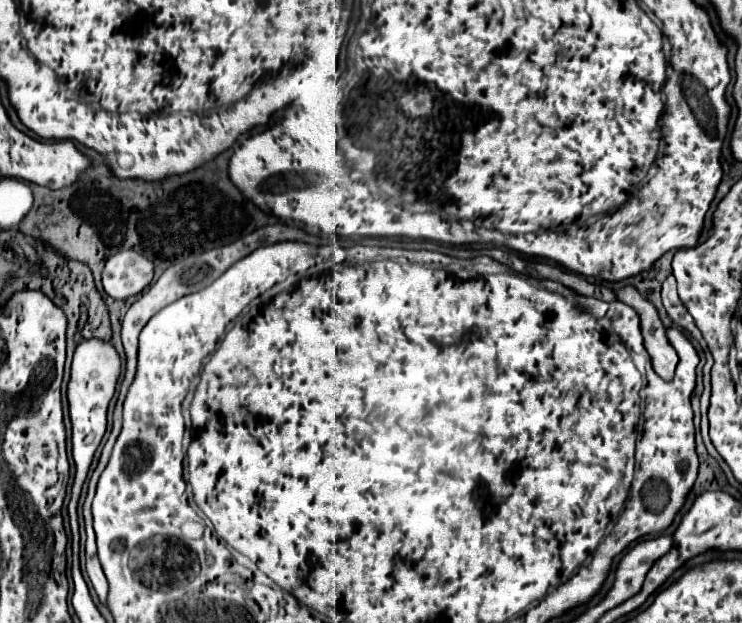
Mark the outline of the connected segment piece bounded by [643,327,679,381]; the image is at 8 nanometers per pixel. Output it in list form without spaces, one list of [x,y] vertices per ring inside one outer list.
[[[663,327],[663,341],[661,341],[661,335],[659,339],[643,339],[645,341],[645,349],[647,353],[651,355],[651,363],[653,363],[653,369],[655,373],[665,379],[665,381],[671,381],[673,375],[675,375],[675,367],[677,367],[677,353],[675,349],[667,343],[667,337],[665,337],[665,327]]]

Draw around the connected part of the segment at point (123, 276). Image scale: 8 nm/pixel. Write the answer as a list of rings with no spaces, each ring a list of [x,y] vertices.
[[[131,249],[111,255],[101,273],[103,289],[113,299],[139,295],[153,281],[153,263]]]

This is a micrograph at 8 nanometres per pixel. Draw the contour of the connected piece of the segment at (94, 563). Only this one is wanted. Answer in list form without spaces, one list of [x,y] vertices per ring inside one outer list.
[[[87,535],[87,551],[85,551],[85,565],[87,565],[87,575],[93,583],[93,589],[97,591],[97,597],[99,601],[105,605],[107,603],[107,581],[105,581],[105,575],[103,575],[103,569],[99,565],[99,559],[97,559],[97,549],[95,549],[95,541],[93,541],[93,535]]]

